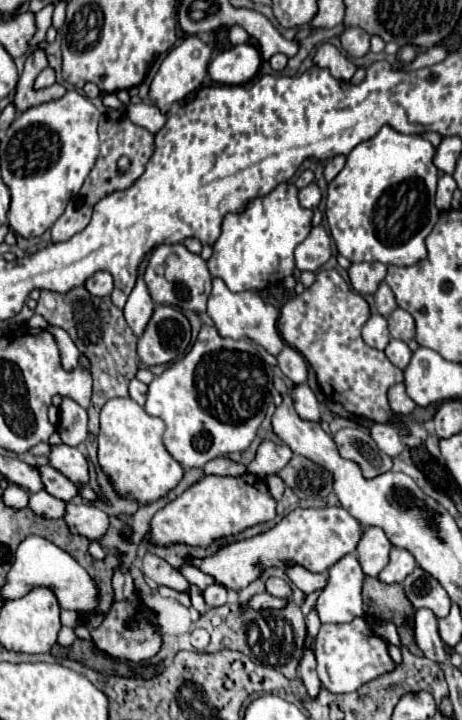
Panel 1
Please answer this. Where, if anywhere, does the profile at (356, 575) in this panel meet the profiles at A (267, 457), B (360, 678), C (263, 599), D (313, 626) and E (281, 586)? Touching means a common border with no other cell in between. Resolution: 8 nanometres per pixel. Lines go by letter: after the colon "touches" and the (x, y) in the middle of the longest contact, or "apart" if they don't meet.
A: apart
B: touches (344, 622)
C: apart
D: touches (318, 616)
E: apart

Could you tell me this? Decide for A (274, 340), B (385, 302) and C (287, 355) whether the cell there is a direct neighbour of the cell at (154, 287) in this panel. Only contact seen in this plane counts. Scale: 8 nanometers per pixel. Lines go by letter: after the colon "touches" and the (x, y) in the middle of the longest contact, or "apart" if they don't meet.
A: touches (208, 295)
B: apart
C: apart

